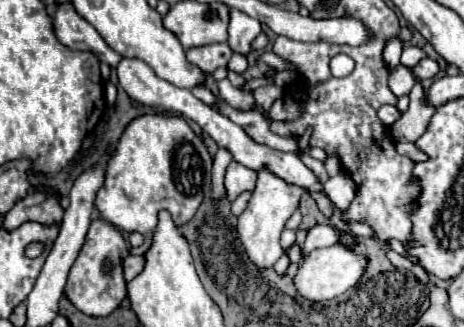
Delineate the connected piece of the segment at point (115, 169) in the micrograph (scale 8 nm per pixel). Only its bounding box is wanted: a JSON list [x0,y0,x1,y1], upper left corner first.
[94,113,212,233]

